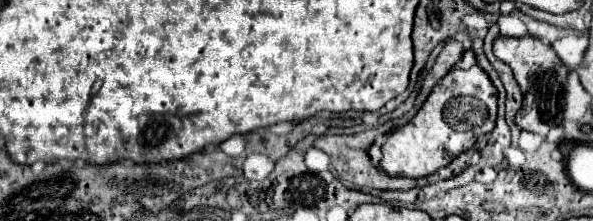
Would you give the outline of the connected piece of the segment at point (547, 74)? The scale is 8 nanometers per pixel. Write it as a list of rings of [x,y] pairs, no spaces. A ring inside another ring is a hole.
[[[523,35],[523,37],[497,37],[493,43],[493,53],[497,59],[507,63],[513,69],[513,75],[523,91],[523,107],[515,115],[515,123],[523,131],[537,133],[541,137],[547,137],[549,129],[561,123],[563,117],[563,105],[565,105],[565,93],[567,93],[567,67],[557,57],[555,49],[547,43],[543,43],[537,37]]]

